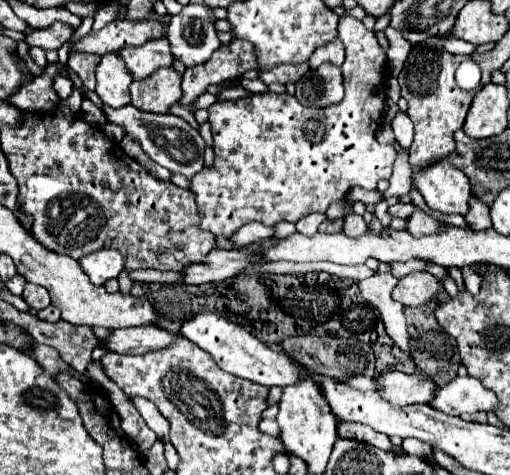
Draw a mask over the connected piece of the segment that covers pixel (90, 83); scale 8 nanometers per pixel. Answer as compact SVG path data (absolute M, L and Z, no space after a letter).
M78 50L70 52L68 66L70 66L70 70L74 70L80 76L80 80L84 82L84 88L86 90L94 90L94 86L96 86L94 70L96 70L98 62L100 62L100 56L96 56L96 54L78 52Z

